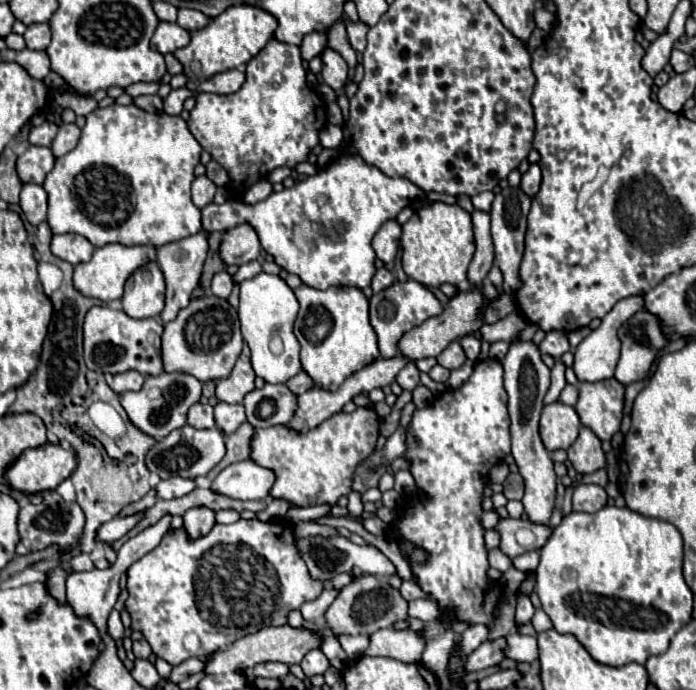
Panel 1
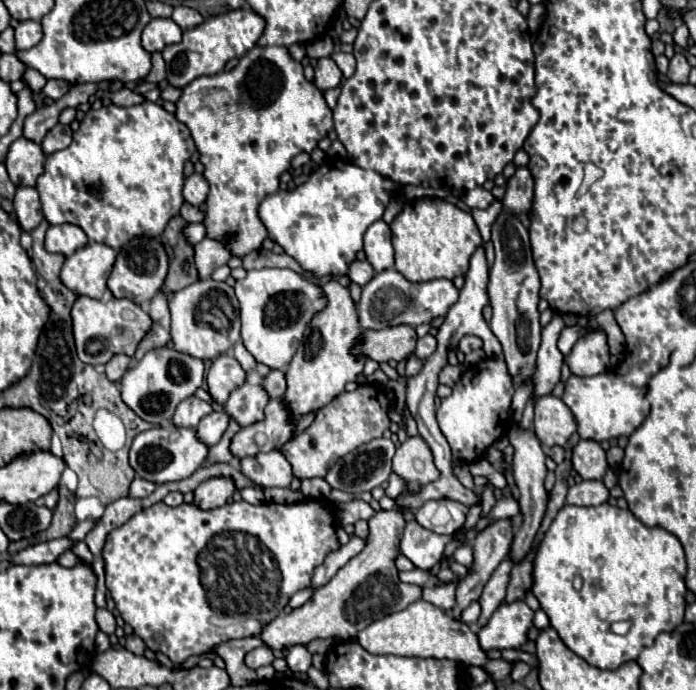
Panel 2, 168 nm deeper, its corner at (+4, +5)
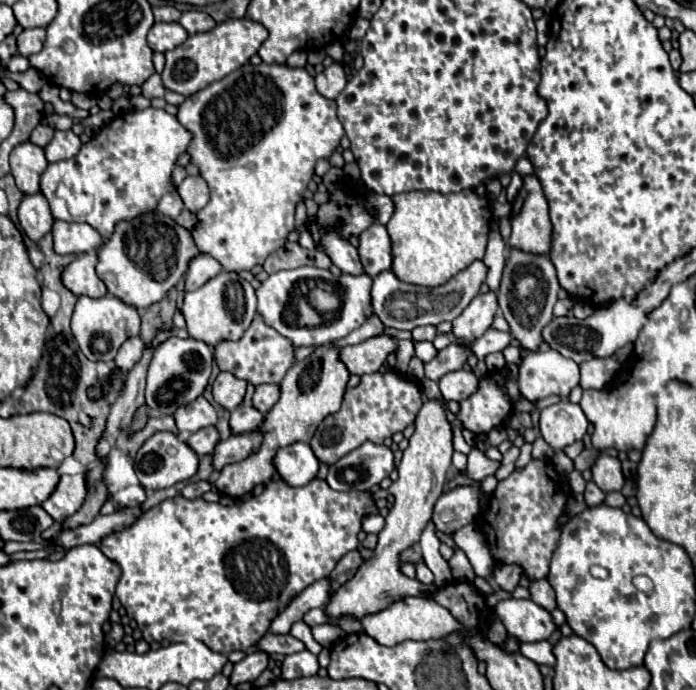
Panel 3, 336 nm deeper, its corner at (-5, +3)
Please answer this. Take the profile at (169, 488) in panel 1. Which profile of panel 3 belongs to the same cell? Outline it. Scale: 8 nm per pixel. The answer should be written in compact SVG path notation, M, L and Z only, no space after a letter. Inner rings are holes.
M140 483L138 485L128 485L128 487L124 487L116 493L116 501L122 507L138 507L140 503L146 501L146 491Z

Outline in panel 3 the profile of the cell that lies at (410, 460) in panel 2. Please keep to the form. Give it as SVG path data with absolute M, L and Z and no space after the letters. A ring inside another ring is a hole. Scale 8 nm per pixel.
M426 401L418 411L416 431L410 437L410 445L398 465L398 481L392 483L390 489L379 489L372 494L374 499L387 498L389 494L395 498L392 509L386 515L384 529L378 533L378 545L374 547L374 555L372 559L362 561L354 577L332 593L330 601L324 607L326 617L334 621L340 617L354 617L356 621L362 621L366 615L380 613L396 601L402 601L406 597L430 597L438 589L436 585L424 585L418 579L408 579L400 569L400 553L420 541L420 535L432 517L434 503L442 495L444 481L448 479L454 449L450 423L444 411L446 407L438 401Z

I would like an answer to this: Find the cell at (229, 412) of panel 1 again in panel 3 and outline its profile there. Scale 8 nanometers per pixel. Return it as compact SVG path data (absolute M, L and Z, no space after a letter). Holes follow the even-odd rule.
M210 425L210 427L204 427L204 429L196 431L196 433L192 433L192 435L186 439L186 443L188 443L198 455L212 455L214 449L216 449L216 445L220 443L220 433L218 433L218 429L216 429L214 425Z

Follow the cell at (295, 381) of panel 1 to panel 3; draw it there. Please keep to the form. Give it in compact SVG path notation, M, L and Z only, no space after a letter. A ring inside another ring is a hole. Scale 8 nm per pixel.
M264 383L264 385L256 387L252 403L258 411L262 411L266 415L278 403L278 399L280 399L280 385L278 383Z

